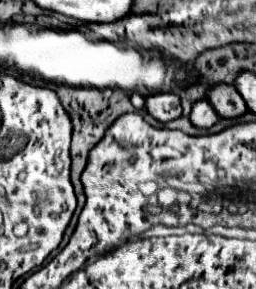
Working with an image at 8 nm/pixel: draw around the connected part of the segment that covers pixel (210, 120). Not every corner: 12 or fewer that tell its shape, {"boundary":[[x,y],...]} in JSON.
{"boundary":[[208,101],[194,103],[190,121],[210,129],[218,119]]}

